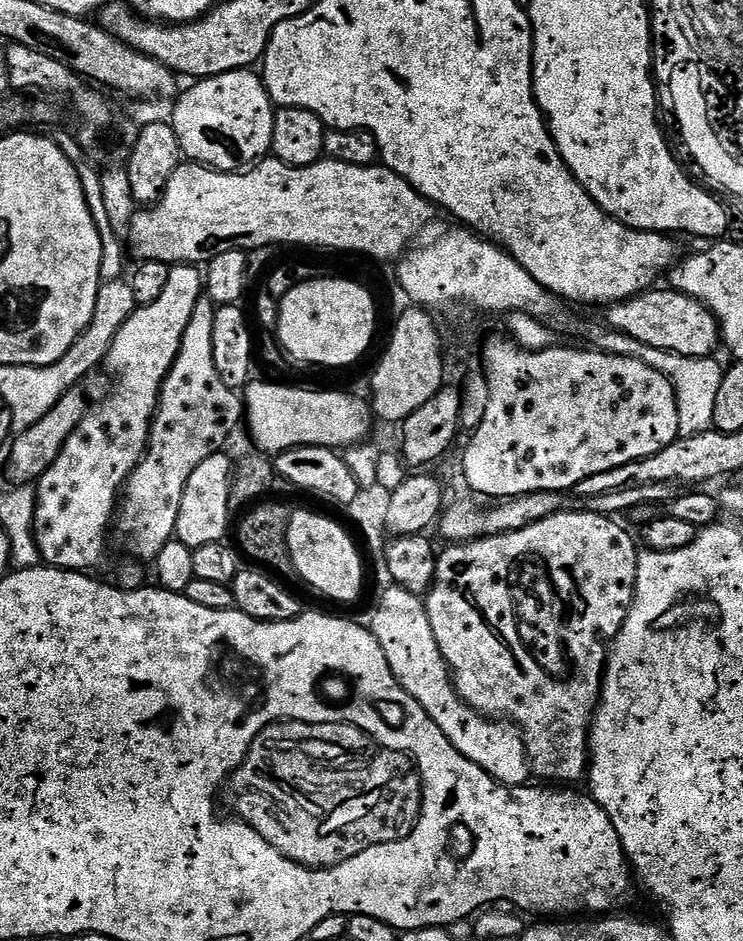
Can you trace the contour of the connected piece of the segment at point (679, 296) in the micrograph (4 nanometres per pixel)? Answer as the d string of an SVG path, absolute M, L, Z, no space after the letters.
M649 290L642 292L638 296L632 297L618 304L613 304L607 309L608 317L606 323L609 328L624 332L627 336L636 337L646 346L654 346L658 350L676 352L679 356L707 356L711 357L716 347L721 347L722 331L720 321L716 315L703 304L701 300L696 300L684 292L667 290L668 292L656 292Z

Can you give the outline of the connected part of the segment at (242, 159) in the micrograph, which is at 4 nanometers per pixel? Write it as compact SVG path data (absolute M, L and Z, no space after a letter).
M241 70L211 76L209 80L195 81L189 90L175 101L170 123L178 134L180 151L189 161L216 169L217 172L242 172L260 163L272 152L272 139L276 131L277 109L272 103L263 79L255 71Z

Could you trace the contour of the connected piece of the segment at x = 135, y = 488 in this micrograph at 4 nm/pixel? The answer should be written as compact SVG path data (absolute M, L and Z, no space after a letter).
M207 294L201 296L194 308L194 318L190 318L190 326L186 326L186 334L182 334L178 358L160 388L160 406L152 421L148 450L132 472L122 496L118 528L120 524L121 534L128 539L129 550L140 562L155 561L166 542L174 539L182 494L186 482L190 482L190 474L194 474L206 458L225 447L228 435L242 420L241 397L218 378L218 366L214 366L216 309L217 305Z

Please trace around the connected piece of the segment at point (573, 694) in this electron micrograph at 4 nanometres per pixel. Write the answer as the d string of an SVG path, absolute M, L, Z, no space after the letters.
M569 510L567 512L559 512L553 516L542 518L538 522L534 522L530 526L526 526L522 530L514 530L506 534L498 534L497 536L487 536L481 540L472 540L468 544L454 544L445 547L445 552L441 551L436 558L436 581L432 583L432 588L426 594L426 607L428 609L428 617L430 618L430 626L434 630L434 638L438 642L438 650L442 650L444 660L448 664L448 670L452 674L452 683L456 686L456 693L470 705L477 714L487 714L492 718L503 718L505 721L511 722L524 733L525 741L530 745L530 764L538 775L544 779L544 782L556 782L552 780L561 780L561 785L572 786L575 780L585 779L586 773L590 768L590 725L594 719L596 705L600 702L600 689L604 678L604 670L608 666L608 654L610 645L615 640L616 635L622 630L622 626L628 617L628 611L632 608L632 603L636 597L636 575L640 569L641 553L636 552L636 544L632 541L632 536L611 516L599 516L596 512L586 512L583 510Z

